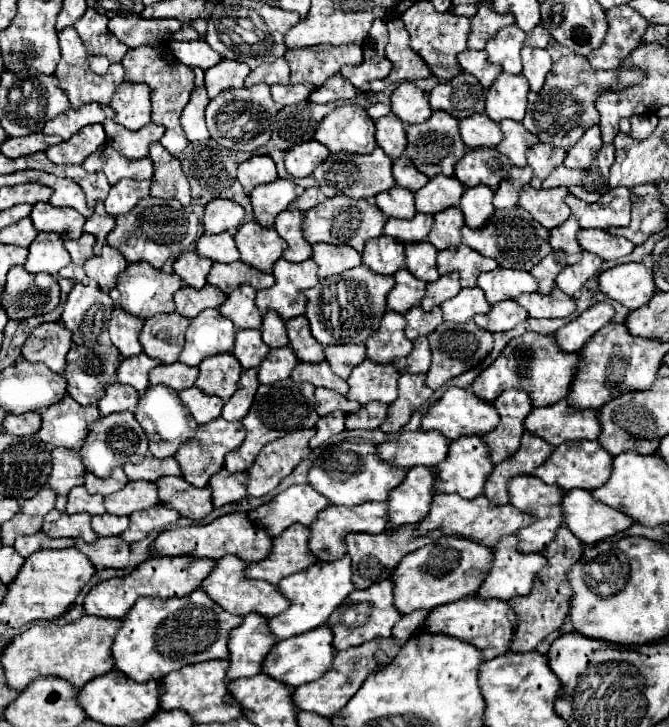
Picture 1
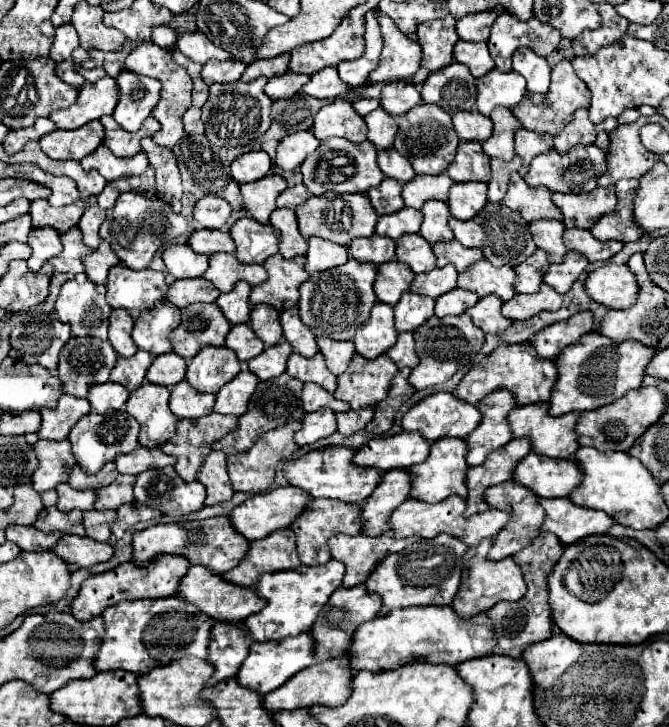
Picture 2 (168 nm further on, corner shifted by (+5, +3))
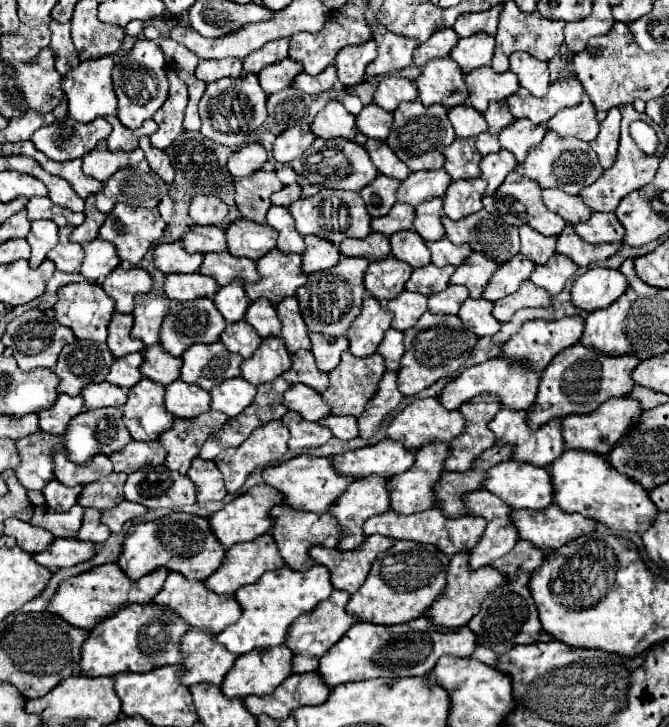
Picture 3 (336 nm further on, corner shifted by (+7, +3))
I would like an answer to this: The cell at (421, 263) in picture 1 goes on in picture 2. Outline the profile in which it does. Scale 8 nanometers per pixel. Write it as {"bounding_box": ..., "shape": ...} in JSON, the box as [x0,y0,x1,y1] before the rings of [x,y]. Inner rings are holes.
{"bounding_box":[396,235,436,275],"shape":[[[402,235],[396,239],[396,259],[406,263],[416,275],[436,267],[430,243],[422,235]]]}

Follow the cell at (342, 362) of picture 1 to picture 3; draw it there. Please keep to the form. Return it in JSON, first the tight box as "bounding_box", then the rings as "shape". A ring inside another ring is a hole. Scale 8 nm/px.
{"bounding_box":[310,333,348,373],"shape":[[[310,333],[310,341],[316,365],[326,373],[332,371],[340,363],[340,355],[348,351],[348,339],[344,335],[328,337],[324,333]]]}

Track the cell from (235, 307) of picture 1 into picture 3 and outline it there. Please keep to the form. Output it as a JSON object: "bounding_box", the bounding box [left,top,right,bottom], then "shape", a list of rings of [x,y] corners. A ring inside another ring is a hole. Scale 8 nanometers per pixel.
{"bounding_box":[214,281,250,323],"shape":[[[232,281],[230,285],[224,285],[216,291],[214,305],[218,311],[224,315],[228,323],[244,319],[244,313],[250,305],[250,299],[244,293],[244,283],[242,281]]]}

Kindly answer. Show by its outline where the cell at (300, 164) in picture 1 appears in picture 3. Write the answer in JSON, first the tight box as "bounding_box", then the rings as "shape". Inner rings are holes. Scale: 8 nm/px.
{"bounding_box":[272,127,316,163],"shape":[[[292,127],[280,133],[272,145],[272,157],[278,163],[292,163],[296,157],[300,157],[306,147],[316,139],[312,131],[304,131],[302,127]]]}

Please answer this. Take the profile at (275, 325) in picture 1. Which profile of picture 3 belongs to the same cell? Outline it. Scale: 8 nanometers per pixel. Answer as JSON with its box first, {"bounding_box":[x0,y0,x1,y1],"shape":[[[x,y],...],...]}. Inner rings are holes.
{"bounding_box":[244,301,280,339],"shape":[[[252,301],[248,305],[248,313],[244,317],[254,329],[256,333],[266,339],[266,337],[272,337],[272,335],[280,335],[280,319],[276,315],[276,309],[270,301]]]}

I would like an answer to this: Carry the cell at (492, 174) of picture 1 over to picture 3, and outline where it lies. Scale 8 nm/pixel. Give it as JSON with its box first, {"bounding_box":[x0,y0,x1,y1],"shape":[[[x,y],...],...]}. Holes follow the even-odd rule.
{"bounding_box":[444,137,482,181],"shape":[[[468,137],[468,139],[456,139],[452,145],[448,145],[448,149],[444,153],[444,157],[446,157],[444,169],[448,171],[448,175],[454,181],[480,177],[482,155],[474,147],[474,143],[476,143],[476,137]]]}

